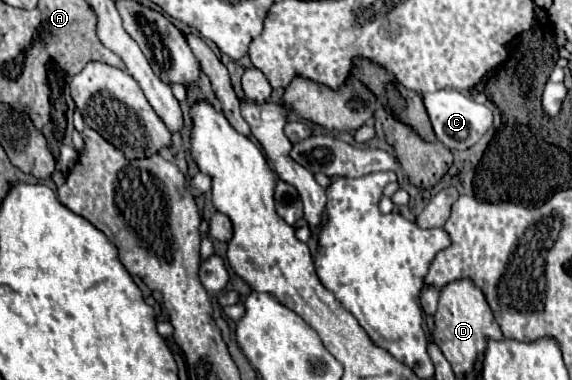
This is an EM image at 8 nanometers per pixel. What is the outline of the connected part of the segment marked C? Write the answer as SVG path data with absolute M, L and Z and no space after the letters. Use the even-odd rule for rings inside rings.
M455 89L433 91L433 93L423 95L423 101L425 101L427 113L431 117L431 123L433 123L433 129L435 129L437 139L445 147L449 147L449 149L459 149L459 151L461 149L469 149L493 125L493 111L487 105L475 103L471 97L463 95L461 91L455 91Z

